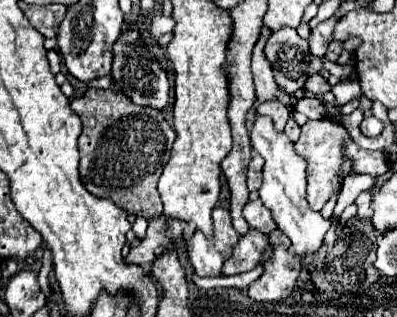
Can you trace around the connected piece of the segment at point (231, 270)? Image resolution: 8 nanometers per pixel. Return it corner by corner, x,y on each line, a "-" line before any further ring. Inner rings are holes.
250,229
248,235
240,237
238,245
232,251
232,257
224,263
224,271
222,275
238,275
244,271
250,271
258,265
260,261
260,253
268,247
268,237

